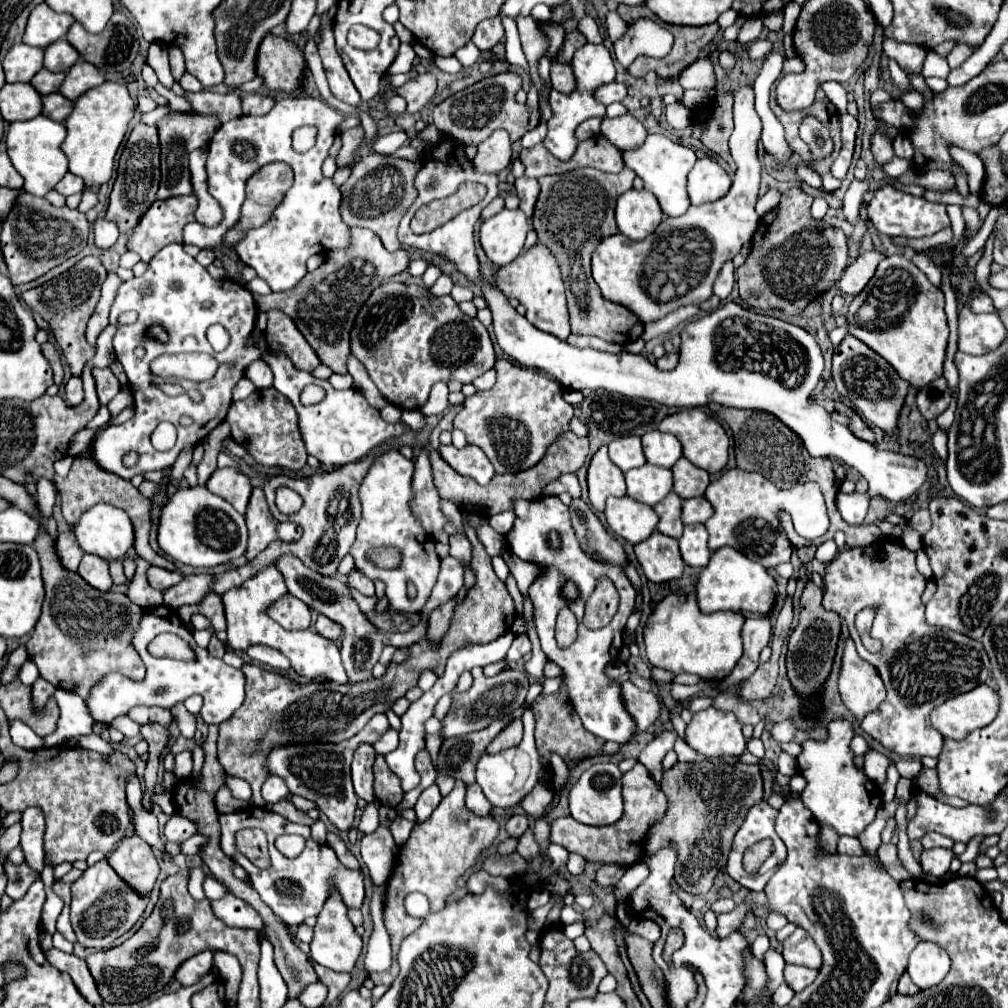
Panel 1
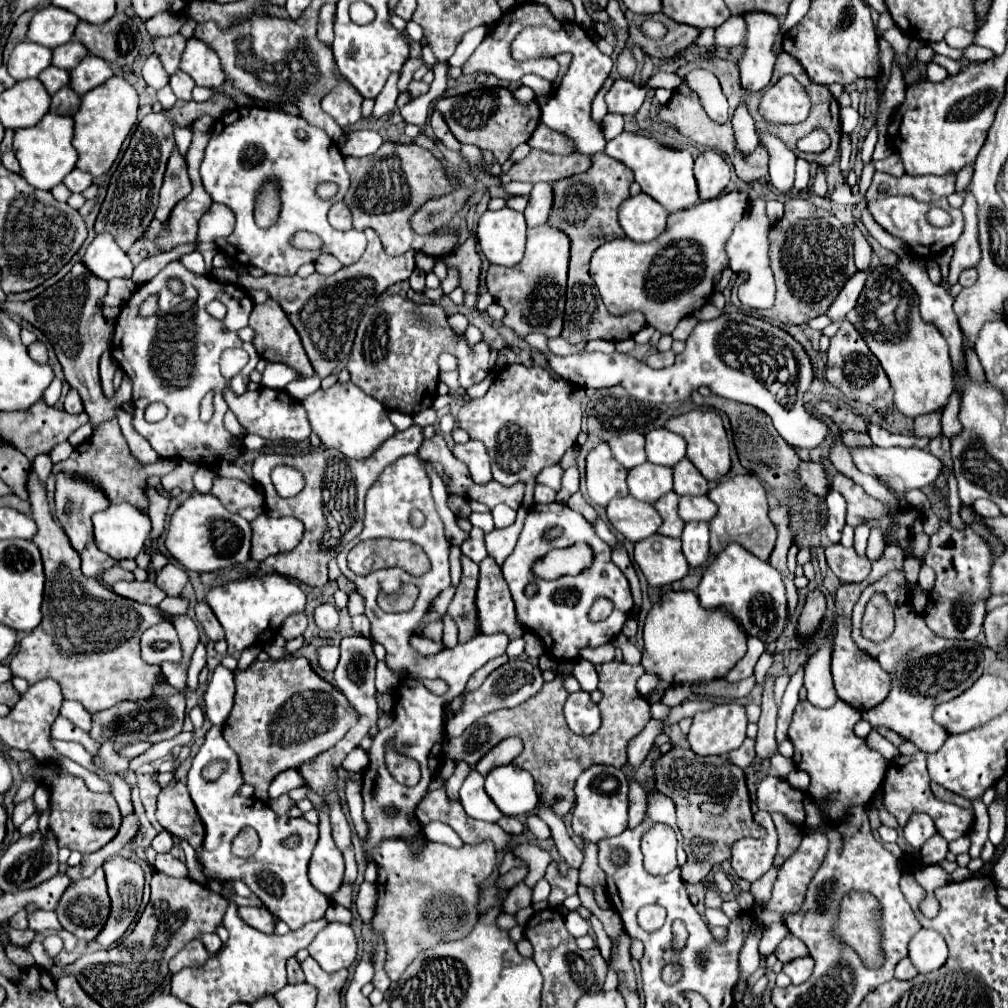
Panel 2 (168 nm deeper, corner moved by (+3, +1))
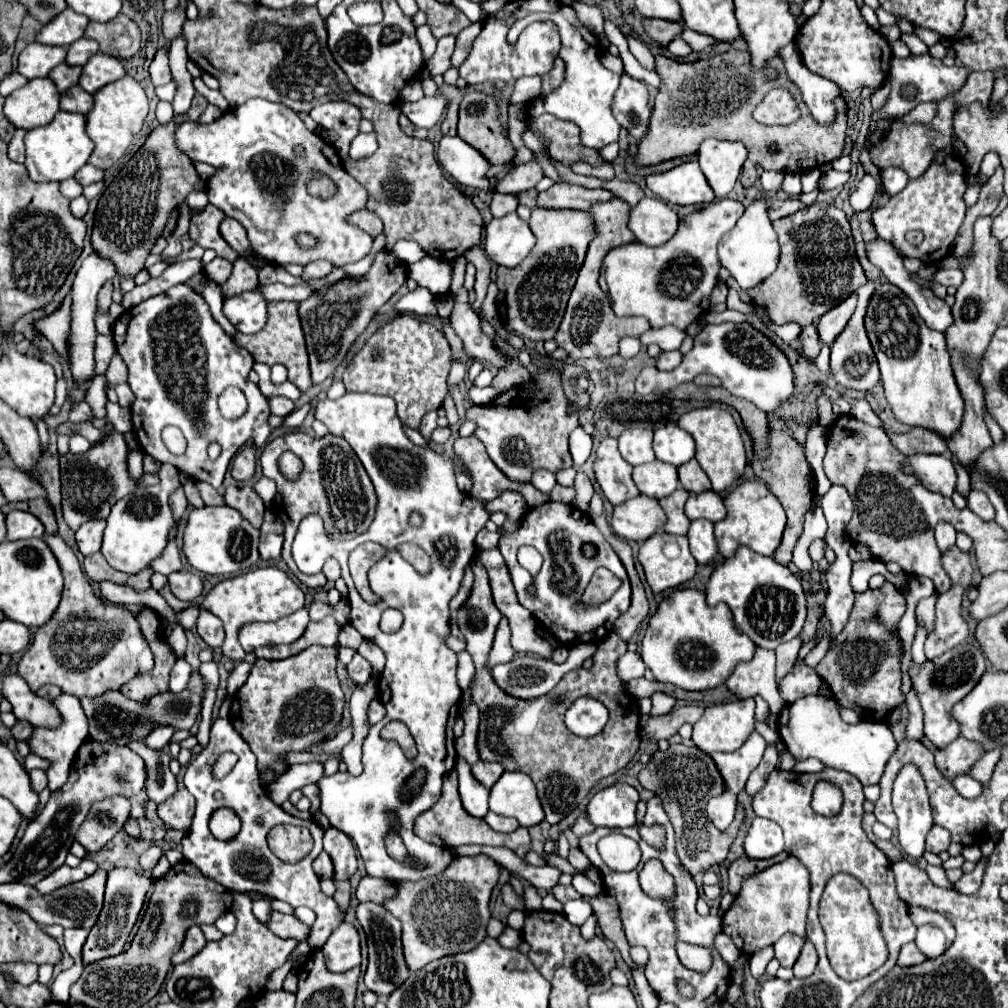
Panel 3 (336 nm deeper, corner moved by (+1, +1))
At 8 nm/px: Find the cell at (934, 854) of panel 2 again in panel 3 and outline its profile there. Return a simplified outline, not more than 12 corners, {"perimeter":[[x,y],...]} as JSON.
{"perimeter":[[933,826],[927,852],[939,854],[951,844],[949,830]]}

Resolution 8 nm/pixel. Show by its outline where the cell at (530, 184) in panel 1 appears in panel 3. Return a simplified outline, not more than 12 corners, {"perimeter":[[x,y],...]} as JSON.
{"perimeter":[[555,182],[537,196],[537,208],[587,210],[611,200],[607,190]]}

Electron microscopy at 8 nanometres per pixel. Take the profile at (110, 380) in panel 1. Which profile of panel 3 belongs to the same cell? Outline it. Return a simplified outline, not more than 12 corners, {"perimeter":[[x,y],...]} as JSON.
{"perimeter":[[107,402],[105,420],[117,432],[131,430],[131,416],[119,404]]}

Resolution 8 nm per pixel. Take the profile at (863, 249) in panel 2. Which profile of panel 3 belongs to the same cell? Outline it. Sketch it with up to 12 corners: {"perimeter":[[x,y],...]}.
{"perimeter":[[867,280],[845,330],[831,344],[837,384],[869,392],[881,380],[863,316]]}

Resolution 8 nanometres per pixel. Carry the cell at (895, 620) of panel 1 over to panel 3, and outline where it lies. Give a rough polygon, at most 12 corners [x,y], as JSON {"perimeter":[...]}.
{"perimeter":[[969,642],[907,674],[925,736],[945,748],[959,736],[951,708],[975,688],[985,656]]}

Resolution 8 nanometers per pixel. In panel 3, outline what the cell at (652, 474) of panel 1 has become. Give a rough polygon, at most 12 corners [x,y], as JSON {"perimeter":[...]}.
{"perimeter":[[661,460],[633,468],[633,482],[649,498],[677,486],[677,468]]}

